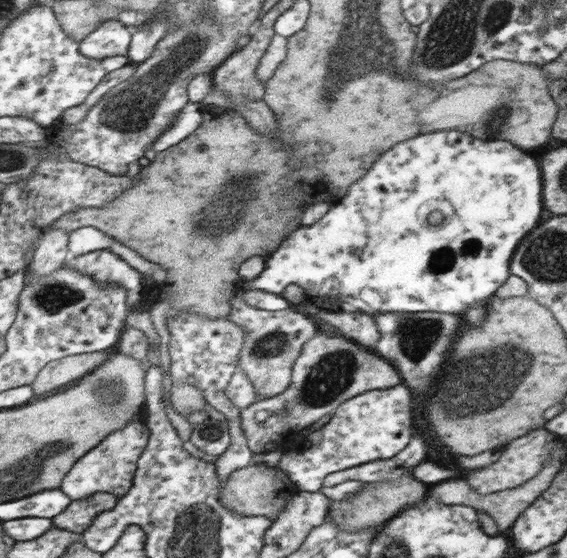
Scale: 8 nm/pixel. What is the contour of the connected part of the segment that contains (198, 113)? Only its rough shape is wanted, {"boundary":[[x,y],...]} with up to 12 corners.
{"boundary":[[190,103],[179,122],[155,143],[156,151],[195,135],[204,124],[202,103]]}

